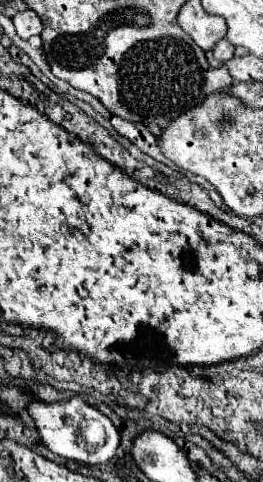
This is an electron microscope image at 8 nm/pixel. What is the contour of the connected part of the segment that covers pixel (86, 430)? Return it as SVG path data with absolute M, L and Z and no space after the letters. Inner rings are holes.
M78 396L64 400L64 402L54 402L54 404L48 404L42 400L32 400L26 404L26 412L34 420L40 440L48 446L50 452L54 452L62 458L80 460L90 466L98 466L98 464L112 460L116 454L116 448L120 442L120 434L118 434L116 426L100 410L92 408Z

